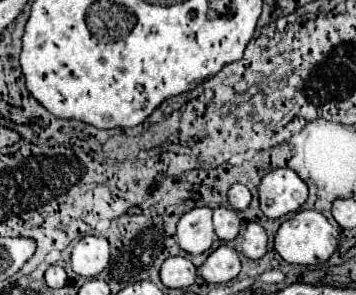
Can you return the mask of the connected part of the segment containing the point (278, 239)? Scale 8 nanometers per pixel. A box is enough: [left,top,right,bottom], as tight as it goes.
[274,211,340,265]

